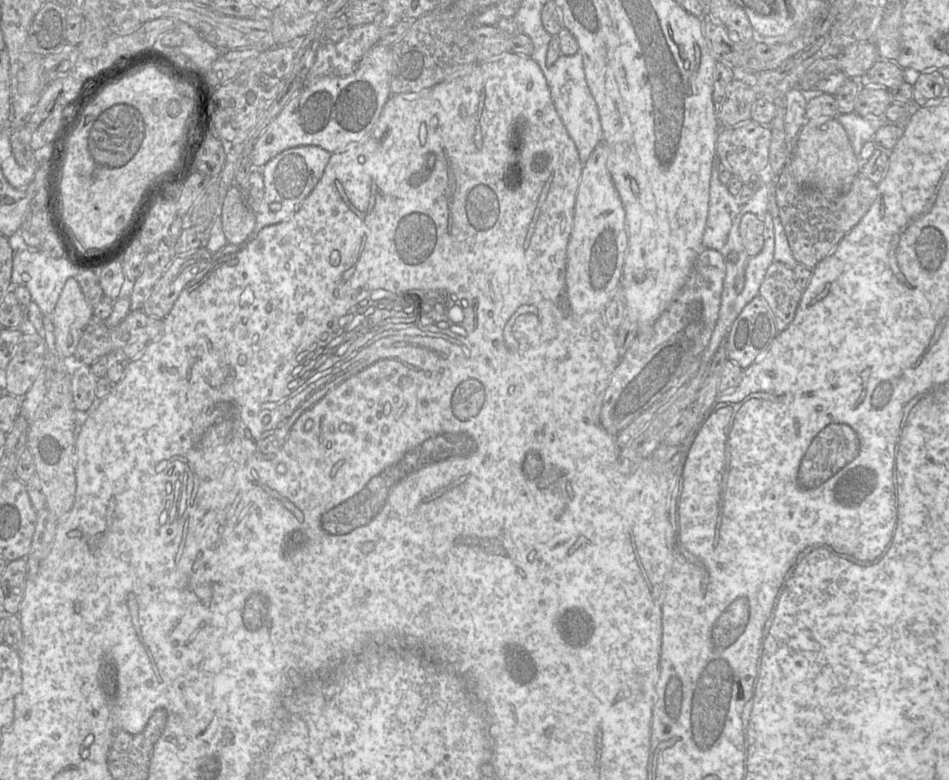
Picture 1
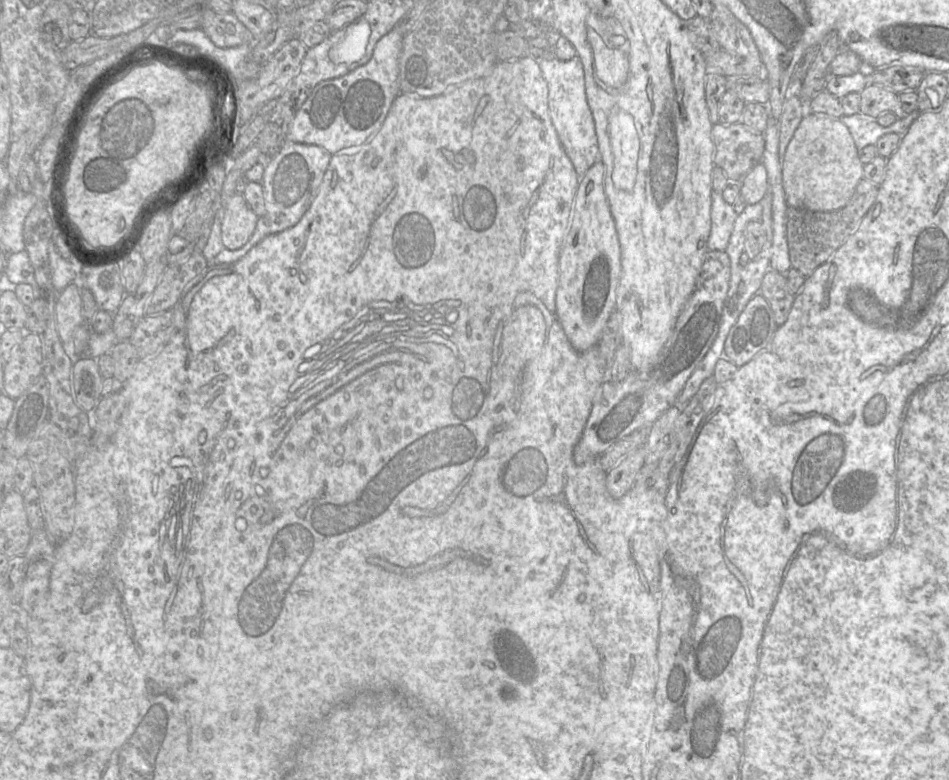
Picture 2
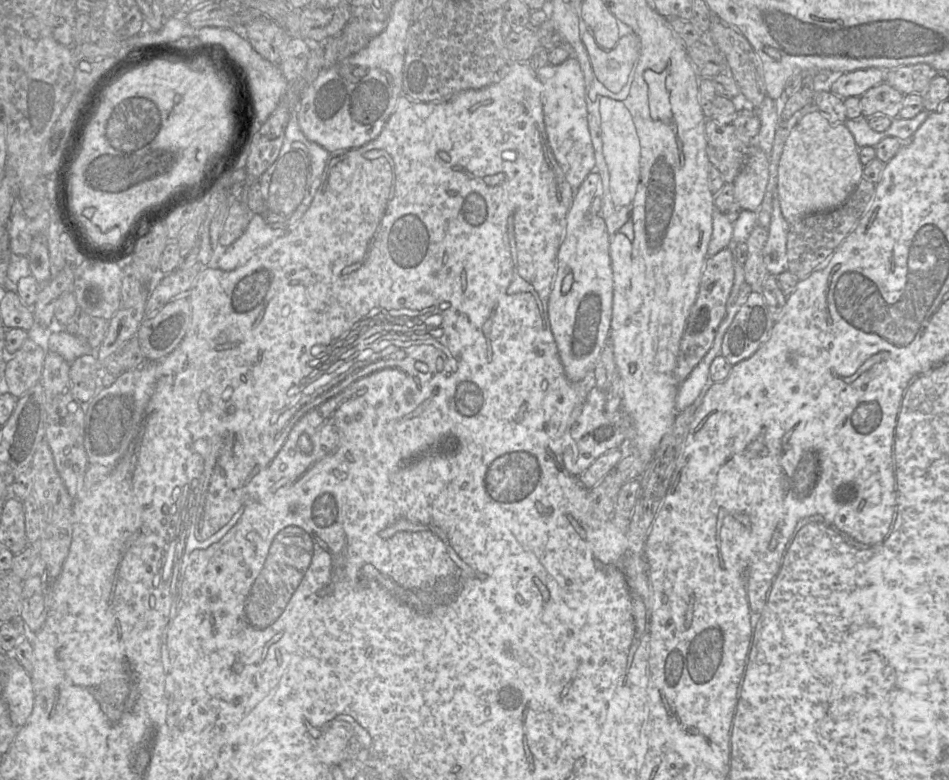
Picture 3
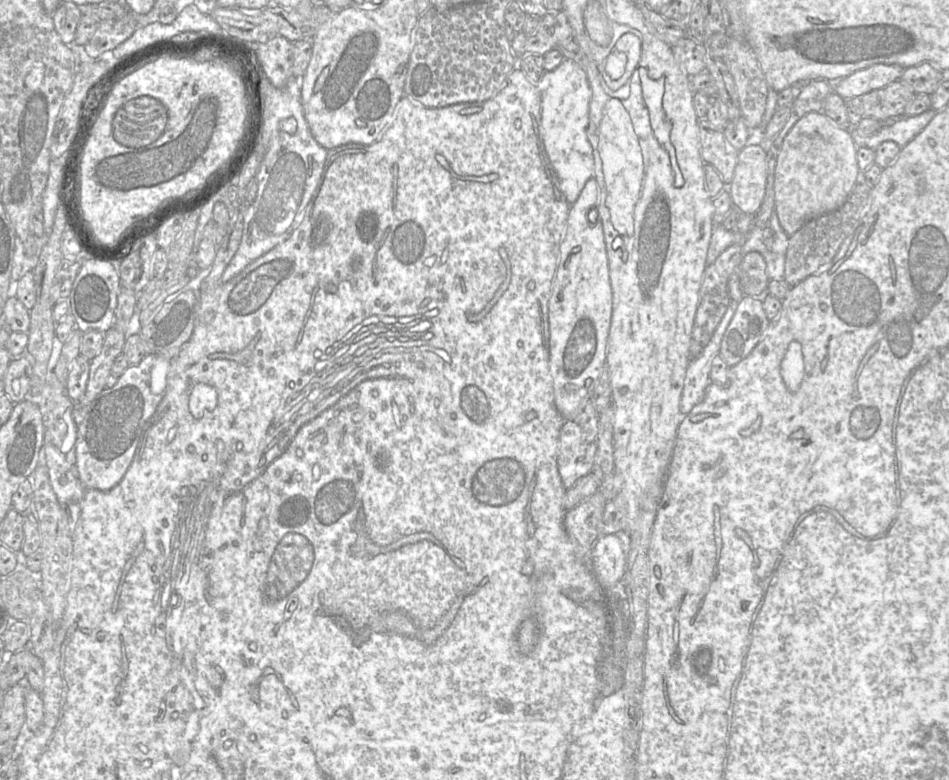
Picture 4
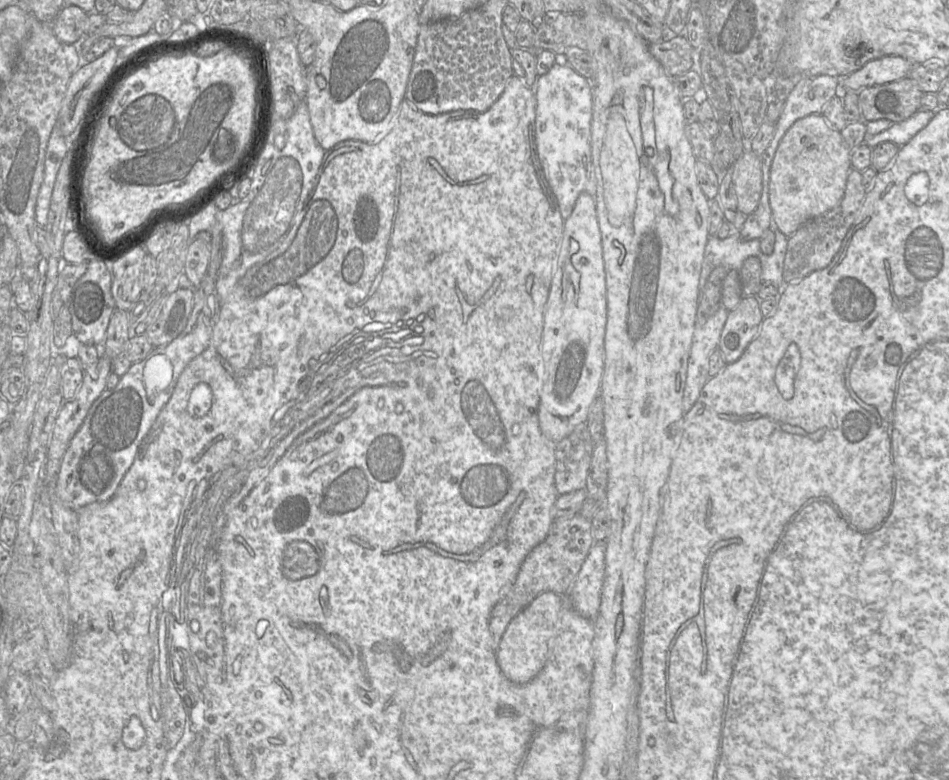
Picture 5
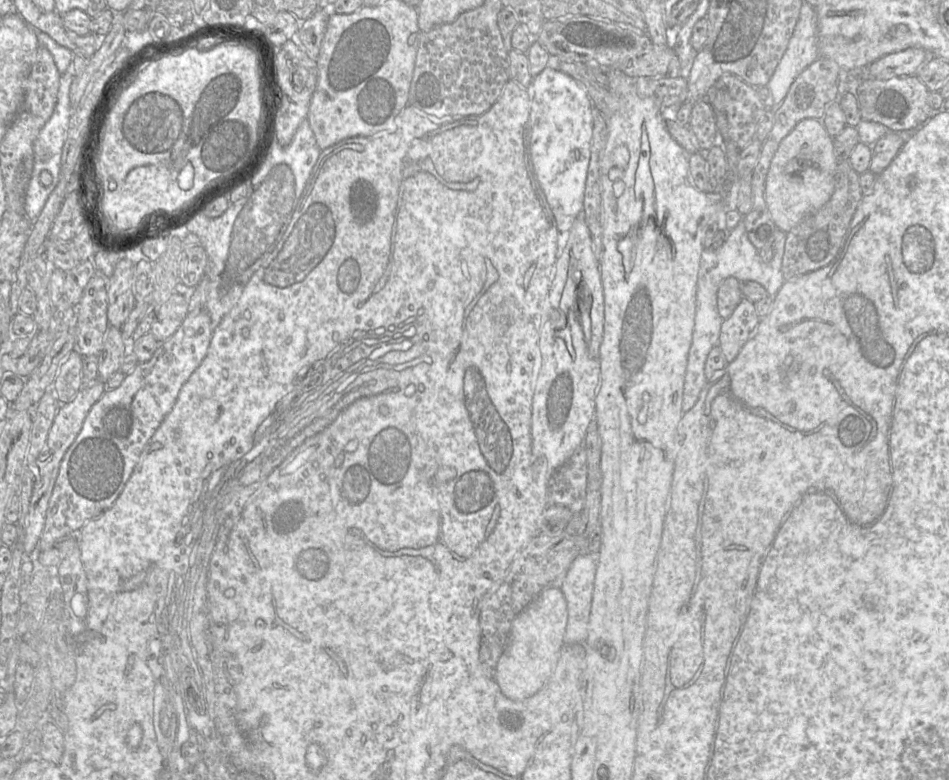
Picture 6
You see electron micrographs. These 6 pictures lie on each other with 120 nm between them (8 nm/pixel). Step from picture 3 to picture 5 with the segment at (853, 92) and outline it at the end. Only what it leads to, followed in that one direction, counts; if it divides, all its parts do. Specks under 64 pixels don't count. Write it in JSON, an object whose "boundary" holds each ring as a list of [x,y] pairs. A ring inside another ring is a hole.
{"boundary":[[[887,55],[867,62],[859,70],[841,79],[841,92],[887,84],[909,75],[914,64],[898,55]]]}

